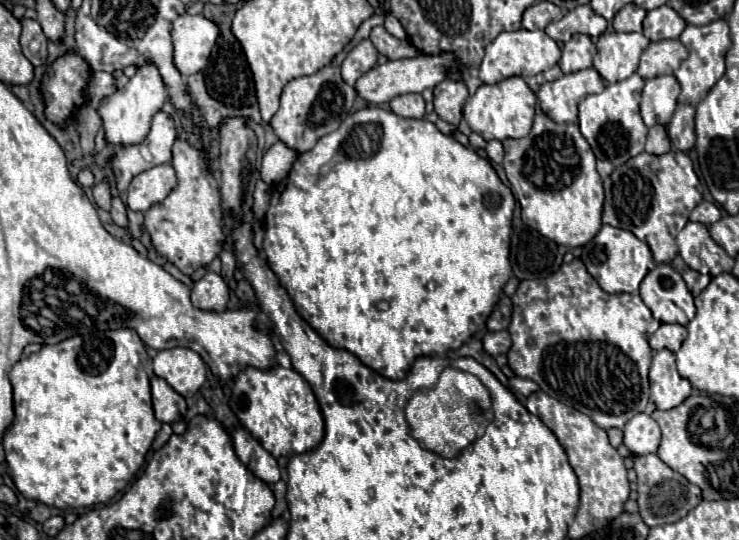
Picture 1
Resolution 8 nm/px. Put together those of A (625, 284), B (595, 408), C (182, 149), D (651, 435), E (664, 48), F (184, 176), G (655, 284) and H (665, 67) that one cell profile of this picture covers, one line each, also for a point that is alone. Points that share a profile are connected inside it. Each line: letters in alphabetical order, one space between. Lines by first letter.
A
B
C F
D
E H
G

